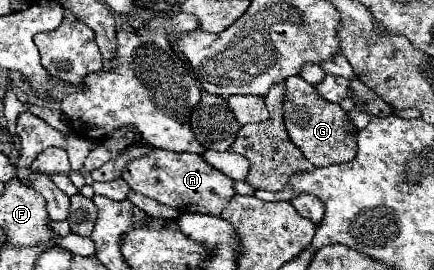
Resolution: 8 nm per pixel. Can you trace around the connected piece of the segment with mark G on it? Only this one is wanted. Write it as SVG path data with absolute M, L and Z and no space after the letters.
M300 75L286 79L286 99L284 99L284 123L286 131L304 157L316 167L346 163L356 155L356 127L338 103L322 99L314 85L300 79Z

